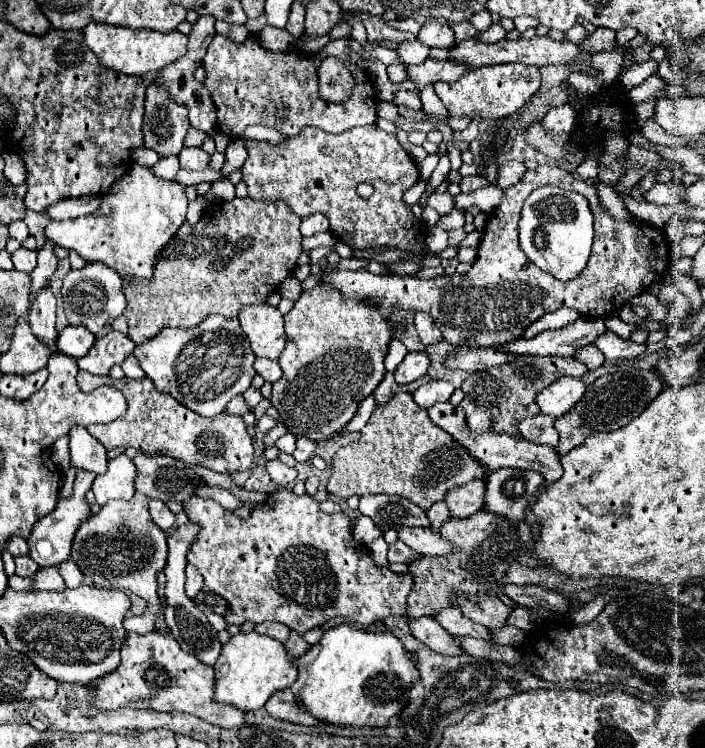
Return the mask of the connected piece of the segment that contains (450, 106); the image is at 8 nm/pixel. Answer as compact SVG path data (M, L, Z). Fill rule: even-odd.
M500 64L466 72L456 82L436 82L438 98L446 104L450 118L494 120L520 110L540 88L540 70L526 64Z

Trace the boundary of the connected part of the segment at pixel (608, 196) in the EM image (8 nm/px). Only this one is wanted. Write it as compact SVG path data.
M598 182L596 188L598 188L598 194L600 194L602 206L608 210L608 214L610 214L612 218L628 218L628 210L626 210L622 198L620 198L608 184Z

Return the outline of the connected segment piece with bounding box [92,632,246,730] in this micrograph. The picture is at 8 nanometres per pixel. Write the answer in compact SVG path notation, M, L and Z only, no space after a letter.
M128 632L120 668L114 674L104 676L94 688L94 706L100 710L112 708L152 708L160 712L186 712L194 714L214 726L220 728L244 728L246 712L232 708L230 704L220 704L212 700L212 692L216 692L216 674L212 666L200 664L194 656L188 656L180 650L180 644L174 640L170 632L150 632L150 634L134 634Z

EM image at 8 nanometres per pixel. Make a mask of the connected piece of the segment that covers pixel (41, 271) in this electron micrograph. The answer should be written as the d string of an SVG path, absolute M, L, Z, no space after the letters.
M46 242L46 246L42 250L38 250L38 266L30 274L30 278L32 278L32 292L30 294L32 296L36 294L36 290L40 290L52 278L52 274L56 270L58 260L56 260L52 248L54 248L52 242Z

